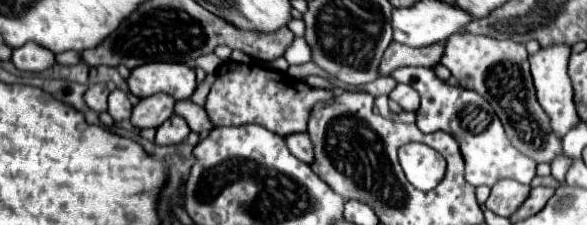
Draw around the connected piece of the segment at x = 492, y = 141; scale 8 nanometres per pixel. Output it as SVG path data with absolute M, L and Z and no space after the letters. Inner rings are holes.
M398 67L390 73L390 77L398 83L408 83L420 93L422 103L416 111L416 125L420 131L446 131L458 141L462 157L466 161L466 181L470 185L492 187L500 179L514 179L528 185L534 179L536 163L532 163L532 159L528 159L526 155L520 155L520 151L516 151L512 143L508 143L498 115L492 111L490 103L482 95L472 89L446 85L428 67Z

